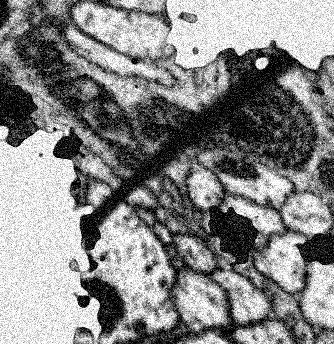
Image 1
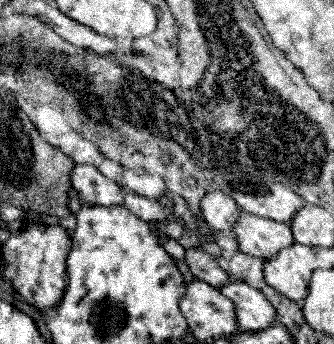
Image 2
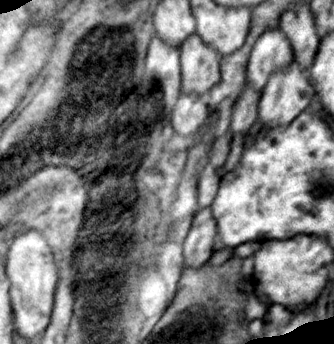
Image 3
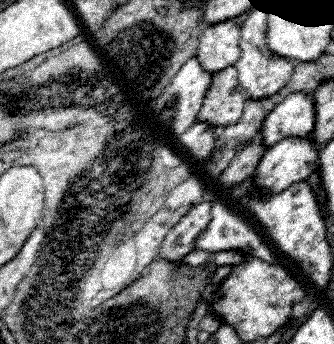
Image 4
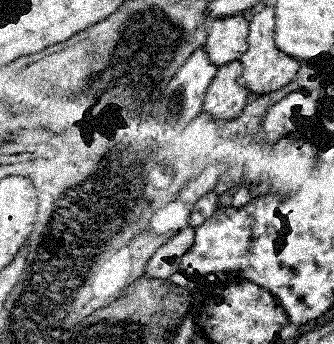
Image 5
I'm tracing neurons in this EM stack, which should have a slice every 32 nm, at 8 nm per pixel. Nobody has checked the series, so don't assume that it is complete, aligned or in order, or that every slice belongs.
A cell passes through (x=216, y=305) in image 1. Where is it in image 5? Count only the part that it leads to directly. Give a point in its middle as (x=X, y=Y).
(x=291, y=158)

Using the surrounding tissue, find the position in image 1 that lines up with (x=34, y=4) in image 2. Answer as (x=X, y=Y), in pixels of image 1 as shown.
(x=48, y=20)

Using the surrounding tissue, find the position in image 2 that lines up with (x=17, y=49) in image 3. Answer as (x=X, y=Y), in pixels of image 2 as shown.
(x=330, y=67)

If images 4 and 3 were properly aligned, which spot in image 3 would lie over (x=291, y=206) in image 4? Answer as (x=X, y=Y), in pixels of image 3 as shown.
(x=302, y=139)

